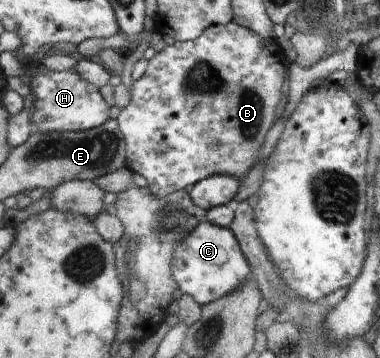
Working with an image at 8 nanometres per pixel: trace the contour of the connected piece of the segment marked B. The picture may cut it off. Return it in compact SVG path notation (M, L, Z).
M234 20L225 25L209 26L204 30L202 36L194 40L176 41L172 45L166 45L161 52L157 52L148 61L144 74L133 82L130 89L130 102L128 102L128 106L121 108L120 114L118 114L118 126L126 146L125 166L132 173L142 176L147 181L149 191L159 197L165 197L183 189L190 189L193 185L197 185L200 181L211 176L231 175L240 178L240 180L242 177L246 177L246 174L250 171L250 166L256 160L256 154L258 154L260 146L262 146L264 134L272 126L274 110L276 110L278 100L282 96L280 90L282 90L282 84L284 84L286 68L284 68L284 64L282 64L278 55L270 56L270 54L282 54L282 50L280 53L280 48L278 48L278 43L270 39L262 40L260 34L256 34L254 30L250 30L248 27L240 26Z

